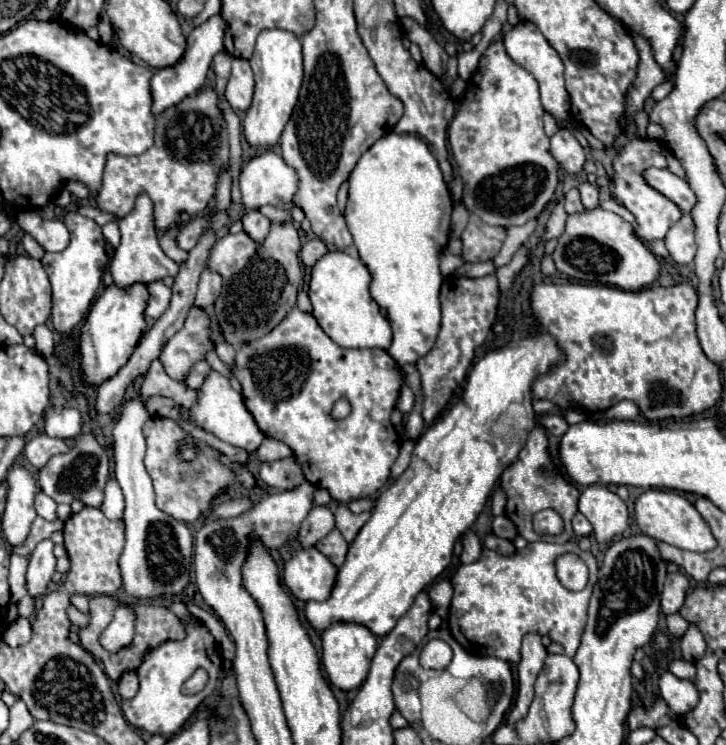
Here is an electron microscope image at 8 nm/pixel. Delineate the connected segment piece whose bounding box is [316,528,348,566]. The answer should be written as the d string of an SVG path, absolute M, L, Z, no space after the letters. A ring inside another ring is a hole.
M334 528L324 540L320 540L316 544L316 548L328 556L336 566L342 566L346 560L346 552L348 552L348 542L342 538L342 534Z

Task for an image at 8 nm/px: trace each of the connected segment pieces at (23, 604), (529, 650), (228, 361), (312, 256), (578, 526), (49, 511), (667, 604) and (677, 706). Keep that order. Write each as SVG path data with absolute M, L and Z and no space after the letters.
M26 594L26 596L17 603L17 608L19 616L29 618L31 614L34 614L34 608L36 608L34 598L32 598L30 594Z
M536 632L526 634L522 640L522 660L518 664L518 698L506 716L508 724L516 724L528 714L534 700L534 682L544 666L544 658L546 648L542 646L542 636Z
M218 342L216 344L216 352L218 352L218 358L230 368L232 372L232 364L234 364L234 358L236 358L236 348L230 346L228 342Z
M312 238L312 240L308 240L308 242L302 244L298 256L300 256L300 260L302 260L304 266L312 266L312 264L316 264L316 260L320 256L324 256L324 252L328 252L326 244L322 240L318 240L318 238Z
M576 514L572 520L572 528L576 532L576 536L590 536L592 534L592 524L588 522L588 518L584 514Z
M38 492L38 494L36 494L34 506L36 506L38 516L42 516L42 518L46 518L46 520L56 520L56 506L58 506L58 504L56 504L50 496L44 496L44 492Z
M674 572L666 576L666 584L662 590L662 612L674 614L682 608L686 592L690 590L690 580L682 572Z
M664 672L658 680L660 696L666 700L676 716L688 714L698 704L698 690L690 680L680 680L670 672Z

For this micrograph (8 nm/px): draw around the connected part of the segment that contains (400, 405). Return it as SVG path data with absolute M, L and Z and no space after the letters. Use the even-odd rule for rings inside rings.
M402 384L400 388L400 396L398 396L398 402L396 402L396 408L402 412L402 414L408 414L414 406L414 392L410 390L408 384Z

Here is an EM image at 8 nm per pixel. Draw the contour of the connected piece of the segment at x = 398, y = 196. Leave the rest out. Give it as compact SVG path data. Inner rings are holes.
M390 132L382 136L376 144L366 150L354 172L350 174L350 190L348 190L348 206L346 206L346 224L358 248L360 260L366 264L372 282L370 294L378 302L378 306L386 312L394 340L388 354L394 358L398 366L414 364L420 356L424 356L432 344L436 342L440 330L440 284L442 274L438 268L440 252L448 244L450 232L450 214L452 214L452 196L442 178L442 170L438 160L430 152L428 144L412 134L396 134Z

